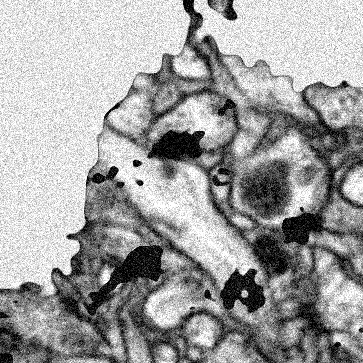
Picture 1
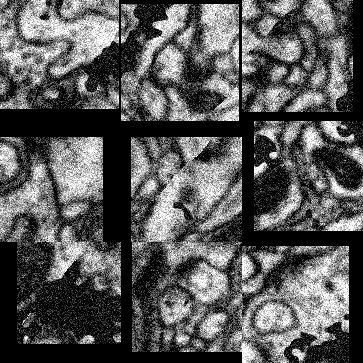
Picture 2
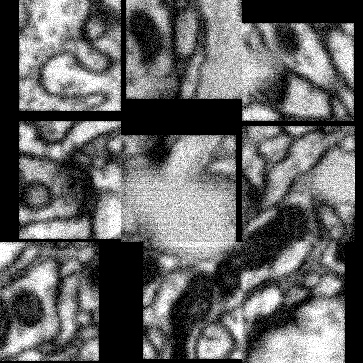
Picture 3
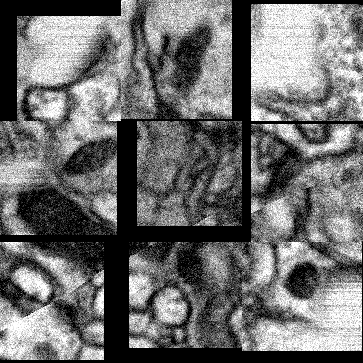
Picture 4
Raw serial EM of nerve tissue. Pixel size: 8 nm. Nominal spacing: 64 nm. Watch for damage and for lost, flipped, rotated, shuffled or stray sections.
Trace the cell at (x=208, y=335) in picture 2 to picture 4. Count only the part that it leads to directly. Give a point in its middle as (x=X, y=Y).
(x=99, y=333)

